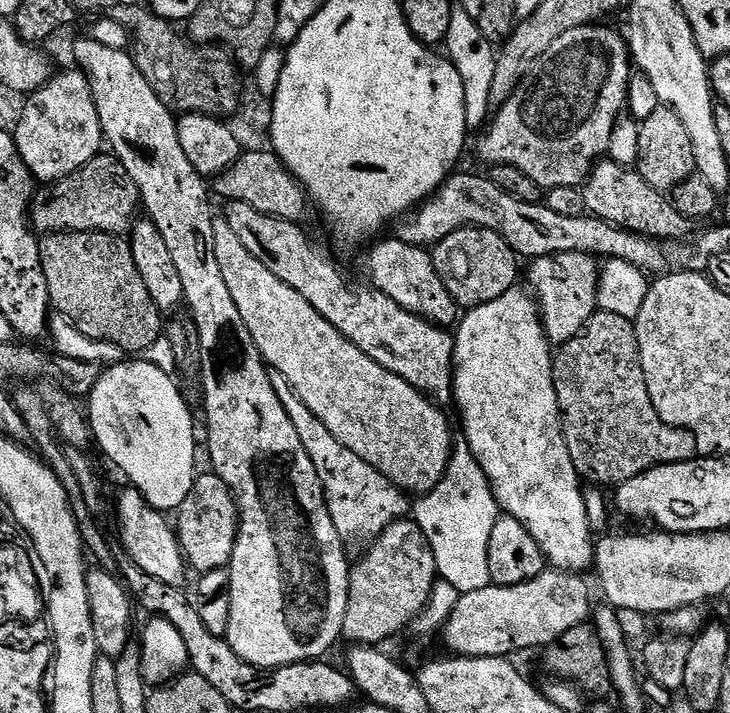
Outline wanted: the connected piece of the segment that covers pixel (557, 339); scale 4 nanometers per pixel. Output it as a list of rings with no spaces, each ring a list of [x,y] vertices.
[[[567,252],[557,256],[538,256],[531,261],[531,264],[528,280],[532,283],[531,291],[540,309],[540,321],[544,324],[544,333],[553,345],[559,346],[570,342],[570,338],[577,336],[586,326],[588,319],[598,311],[597,257],[588,256],[585,252]]]

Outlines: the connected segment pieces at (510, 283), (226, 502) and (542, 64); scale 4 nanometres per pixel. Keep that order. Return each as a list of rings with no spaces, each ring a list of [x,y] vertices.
[[[485,228],[454,230],[454,234],[442,238],[442,242],[435,244],[431,249],[431,254],[434,270],[438,270],[438,278],[442,278],[442,286],[450,290],[450,298],[454,298],[454,302],[461,309],[477,308],[486,302],[494,302],[494,298],[502,298],[502,294],[517,287],[516,275],[519,274],[520,268],[516,265],[518,263],[516,251],[501,236],[494,234],[494,230]]]
[[[205,472],[205,476],[204,473],[197,475],[193,489],[174,516],[174,527],[180,537],[184,558],[191,571],[196,574],[227,568],[232,563],[234,546],[240,533],[240,511],[236,509],[236,499],[232,497],[232,491],[215,472]]]
[[[593,22],[574,30],[566,30],[566,34],[557,38],[550,45],[550,50],[546,50],[546,54],[534,62],[530,74],[506,103],[495,109],[490,123],[483,129],[484,137],[476,144],[477,154],[488,166],[518,166],[522,174],[534,178],[534,182],[538,182],[538,186],[545,190],[558,186],[580,188],[597,161],[608,156],[616,122],[621,119],[628,103],[628,83],[634,65],[630,59],[627,39],[621,33],[619,36],[612,28],[599,28],[600,26]]]

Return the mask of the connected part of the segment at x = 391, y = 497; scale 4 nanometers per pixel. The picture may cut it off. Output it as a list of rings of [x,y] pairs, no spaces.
[[[273,375],[272,385],[278,394],[278,402],[286,406],[290,422],[294,422],[298,429],[298,438],[302,438],[302,446],[306,446],[306,454],[310,454],[310,462],[314,462],[318,478],[322,478],[330,518],[334,518],[334,526],[338,526],[340,533],[349,541],[371,542],[395,520],[405,519],[409,515],[410,500],[405,492],[390,483],[377,468],[358,458],[354,450],[346,450],[346,446],[342,446],[342,442],[338,442],[338,438],[334,438],[334,434],[330,434],[330,430],[326,430],[318,418],[314,418],[314,413],[306,407],[302,398],[298,398],[298,394],[294,394],[286,378]]]

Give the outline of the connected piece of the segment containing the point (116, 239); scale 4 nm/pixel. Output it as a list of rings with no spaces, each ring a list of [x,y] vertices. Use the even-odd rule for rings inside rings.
[[[54,232],[45,235],[39,243],[51,307],[59,315],[70,318],[86,338],[110,342],[126,354],[142,354],[158,342],[165,331],[166,320],[142,283],[142,274],[138,274],[138,266],[134,266],[134,254],[124,236],[111,236],[105,232]]]

